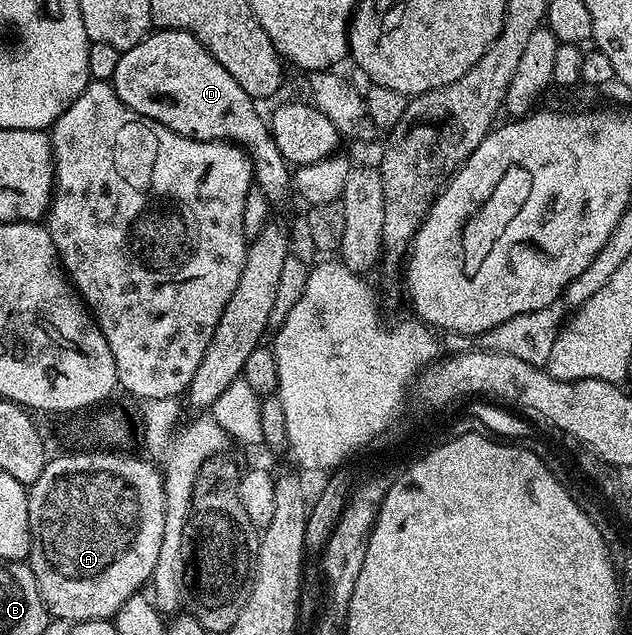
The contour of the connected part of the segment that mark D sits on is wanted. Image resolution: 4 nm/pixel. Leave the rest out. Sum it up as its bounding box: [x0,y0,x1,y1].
[112,30,291,205]

